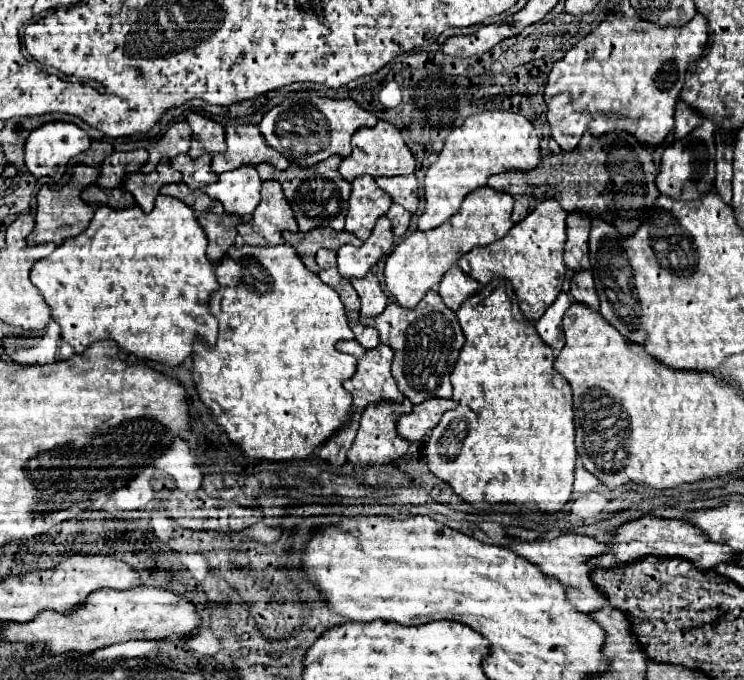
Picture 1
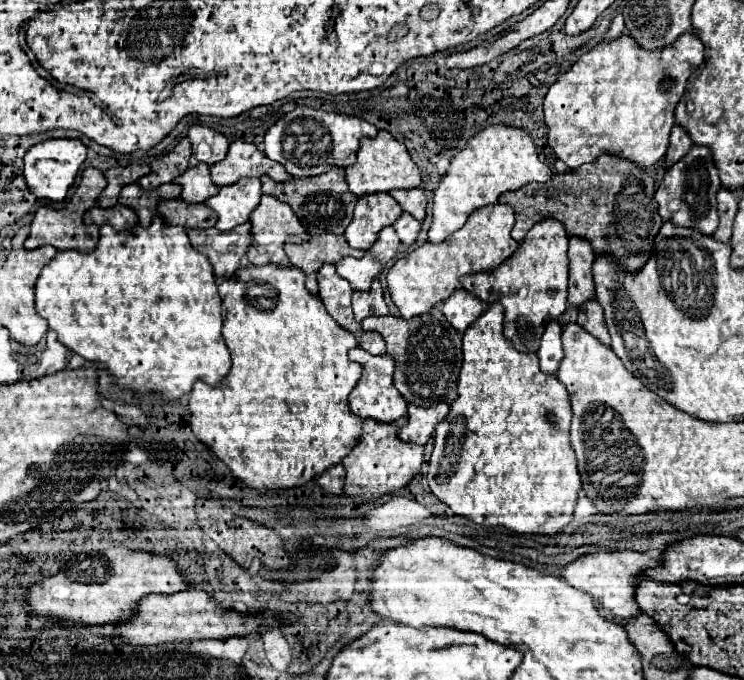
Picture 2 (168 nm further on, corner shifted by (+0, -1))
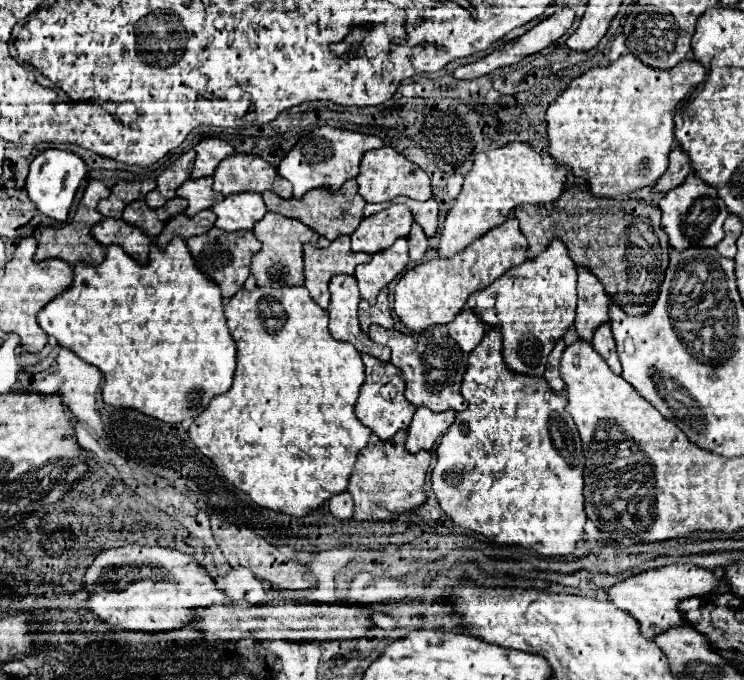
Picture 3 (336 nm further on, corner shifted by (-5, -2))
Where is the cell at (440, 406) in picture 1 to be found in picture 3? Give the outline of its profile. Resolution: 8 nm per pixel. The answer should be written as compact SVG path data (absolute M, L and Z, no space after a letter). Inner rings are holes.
M420 406L410 422L408 428L408 440L406 450L408 452L420 452L420 450L432 450L436 440L450 428L450 424L456 420L456 412L430 412L428 408Z

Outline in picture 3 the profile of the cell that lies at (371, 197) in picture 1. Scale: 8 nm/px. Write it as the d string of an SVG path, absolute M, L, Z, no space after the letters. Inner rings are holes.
M390 204L390 208L364 218L352 234L352 250L376 254L392 246L398 238L406 238L412 228L412 214L406 204Z

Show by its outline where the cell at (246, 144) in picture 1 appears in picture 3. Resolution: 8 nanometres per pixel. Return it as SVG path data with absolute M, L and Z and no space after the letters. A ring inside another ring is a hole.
M232 154L228 160L222 160L214 172L214 186L216 192L224 196L238 194L238 192L274 192L282 200L292 198L290 182L274 168L268 166L266 160L250 154Z

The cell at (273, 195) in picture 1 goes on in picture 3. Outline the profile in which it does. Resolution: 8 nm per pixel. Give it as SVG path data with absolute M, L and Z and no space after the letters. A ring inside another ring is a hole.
M268 212L258 224L254 224L252 232L262 242L262 248L260 252L254 254L254 260L250 266L250 272L256 278L256 286L282 286L282 284L300 286L304 282L302 246L312 244L316 248L328 248L332 244L324 236L318 236L314 230L306 228L302 222L288 220L286 216L274 214L274 212Z

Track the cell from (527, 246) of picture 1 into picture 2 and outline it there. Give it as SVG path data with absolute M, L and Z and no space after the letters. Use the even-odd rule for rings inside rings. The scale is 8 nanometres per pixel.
M543 219L541 223L535 223L531 227L529 235L519 243L517 251L501 263L501 267L495 267L495 271L479 271L477 275L465 275L461 277L461 287L477 295L485 303L499 301L505 307L505 337L513 341L513 345L519 351L535 353L543 335L545 325L551 319L557 319L565 311L567 301L567 243L569 235L565 235L563 223L557 223L557 219Z

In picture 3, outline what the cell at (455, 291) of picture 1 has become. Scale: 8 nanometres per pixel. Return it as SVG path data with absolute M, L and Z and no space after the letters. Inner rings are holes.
M468 310L460 312L446 328L464 354L470 354L476 348L476 344L482 342L486 332L486 326L480 322L480 318Z

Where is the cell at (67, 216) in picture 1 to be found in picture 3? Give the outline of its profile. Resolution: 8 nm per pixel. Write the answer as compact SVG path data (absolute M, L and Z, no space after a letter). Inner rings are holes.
M90 180L90 182L88 182L88 188L86 188L86 192L84 192L84 198L82 198L82 202L80 202L80 206L78 206L78 212L76 212L76 216L74 216L74 220L72 220L72 224L62 226L62 228L44 228L42 234L40 234L40 238L38 238L38 250L36 250L36 256L34 256L34 258L36 258L38 262L42 262L42 260L46 260L46 258L62 258L62 260L66 260L68 264L80 264L80 262L84 262L84 264L88 264L88 266L98 266L98 264L102 264L102 260L104 260L104 248L92 238L90 228L102 220L102 216L98 214L96 206L98 206L98 202L100 202L102 198L106 198L108 194L110 194L110 190L104 186L104 182L100 182L100 180Z

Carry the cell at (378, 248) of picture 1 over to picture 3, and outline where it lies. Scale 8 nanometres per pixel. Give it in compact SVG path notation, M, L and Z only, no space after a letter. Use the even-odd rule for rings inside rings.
M398 238L390 248L376 252L368 264L356 268L356 282L360 298L374 304L382 288L386 288L404 268L408 266L408 244L406 238Z

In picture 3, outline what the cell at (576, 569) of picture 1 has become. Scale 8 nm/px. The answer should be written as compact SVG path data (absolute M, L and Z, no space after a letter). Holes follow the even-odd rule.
M672 564L672 566L660 568L660 570L650 570L650 572L626 578L624 582L620 582L608 590L608 598L618 608L630 612L640 622L642 636L652 640L670 628L688 626L688 622L680 610L682 600L716 594L722 586L726 586L726 580L716 576L712 570L698 568L692 564Z

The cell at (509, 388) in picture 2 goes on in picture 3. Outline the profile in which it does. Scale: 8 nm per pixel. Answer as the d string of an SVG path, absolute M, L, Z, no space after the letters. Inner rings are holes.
M492 328L484 340L470 352L468 358L468 370L464 374L462 386L460 386L460 394L464 396L464 400L468 402L468 408L464 412L456 414L456 422L448 428L448 432L442 436L438 448L436 448L436 466L432 470L432 490L438 498L440 508L452 518L454 524L458 524L460 528L478 532L482 536L486 536L490 542L498 544L498 546L522 546L522 548L532 548L536 550L540 556L544 558L568 558L576 544L582 540L584 536L584 524L586 524L586 514L584 514L584 496L582 496L582 488L584 488L584 454L582 454L582 442L576 430L574 420L568 416L566 412L566 396L564 394L554 394L544 378L534 378L534 376L520 376L516 372L510 372L502 360L502 336L498 328Z

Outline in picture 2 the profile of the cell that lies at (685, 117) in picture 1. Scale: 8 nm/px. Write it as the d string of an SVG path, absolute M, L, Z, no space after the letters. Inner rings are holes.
M675 123L673 131L671 131L671 139L669 139L669 149L667 149L667 167L673 165L675 161L679 161L689 151L691 143L693 141L687 135L687 131Z

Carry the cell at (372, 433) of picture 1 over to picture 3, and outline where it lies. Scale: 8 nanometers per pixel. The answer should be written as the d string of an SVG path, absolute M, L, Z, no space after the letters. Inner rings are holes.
M400 430L390 442L370 436L368 448L358 452L356 468L350 478L348 492L354 498L354 520L358 522L386 522L394 514L408 514L426 502L424 478L432 456L428 452L410 454L404 448L406 432Z

